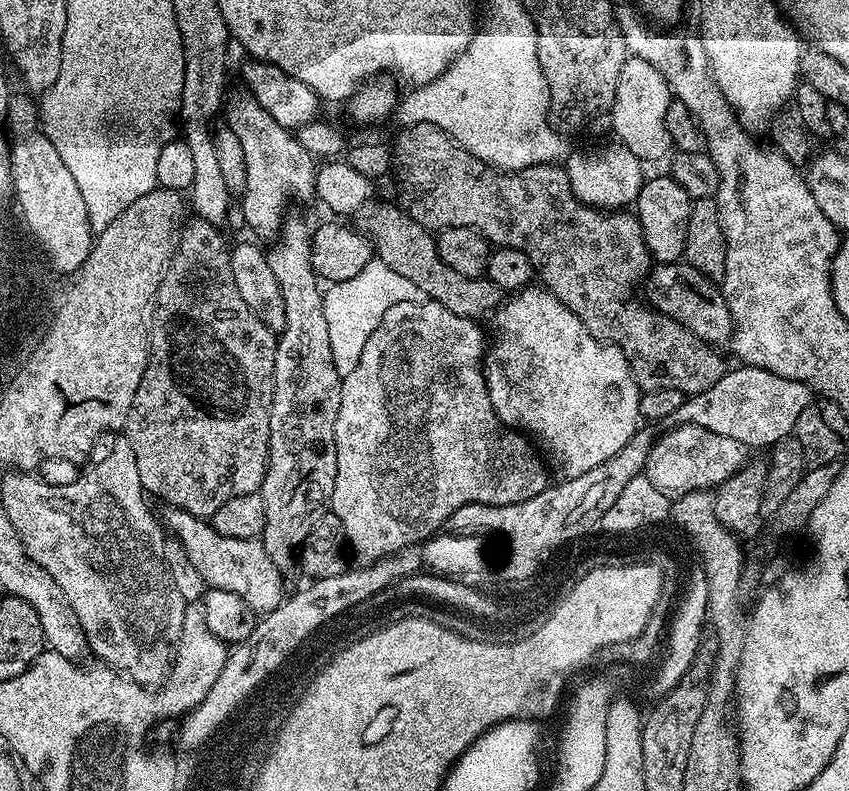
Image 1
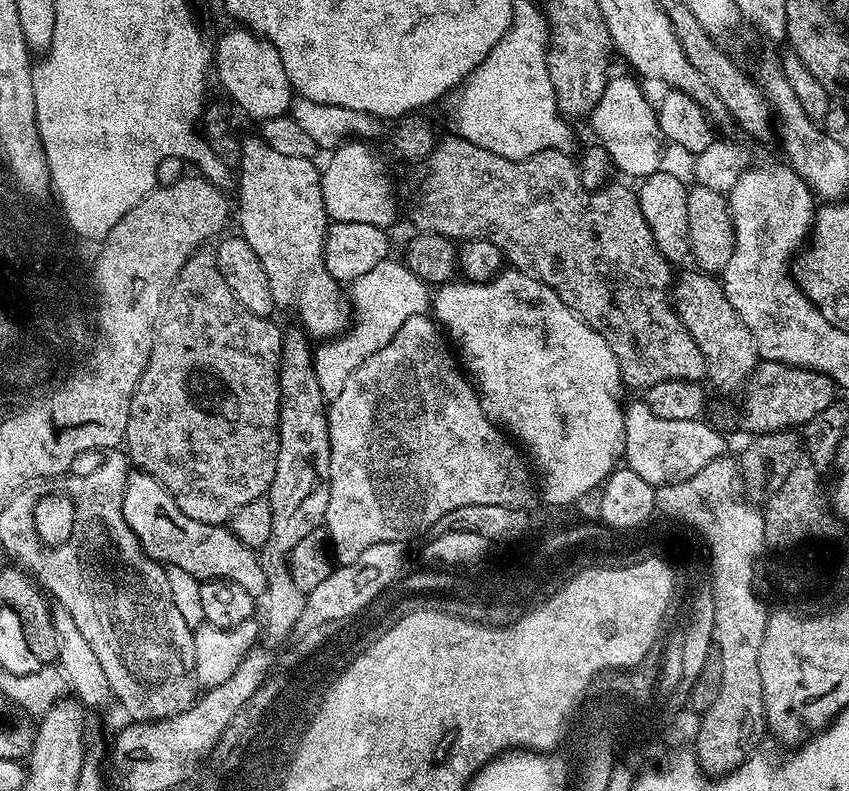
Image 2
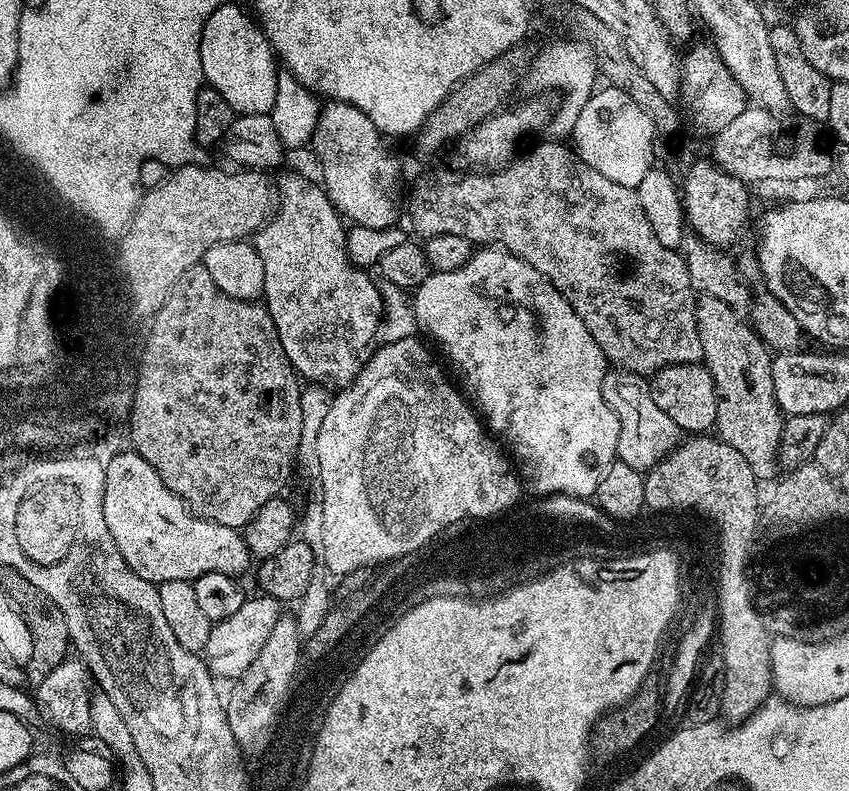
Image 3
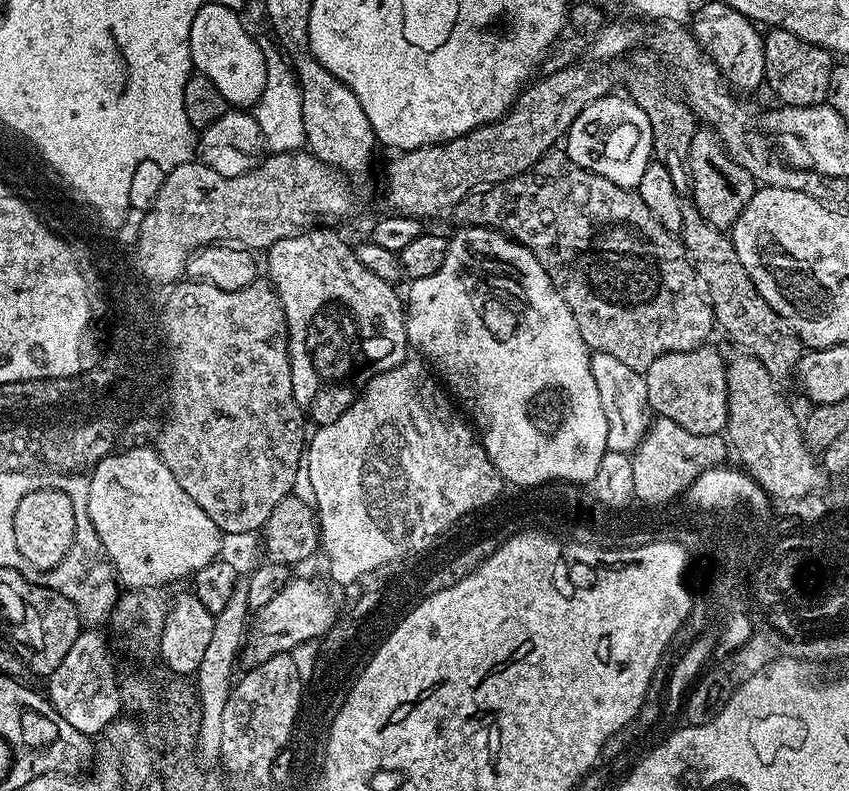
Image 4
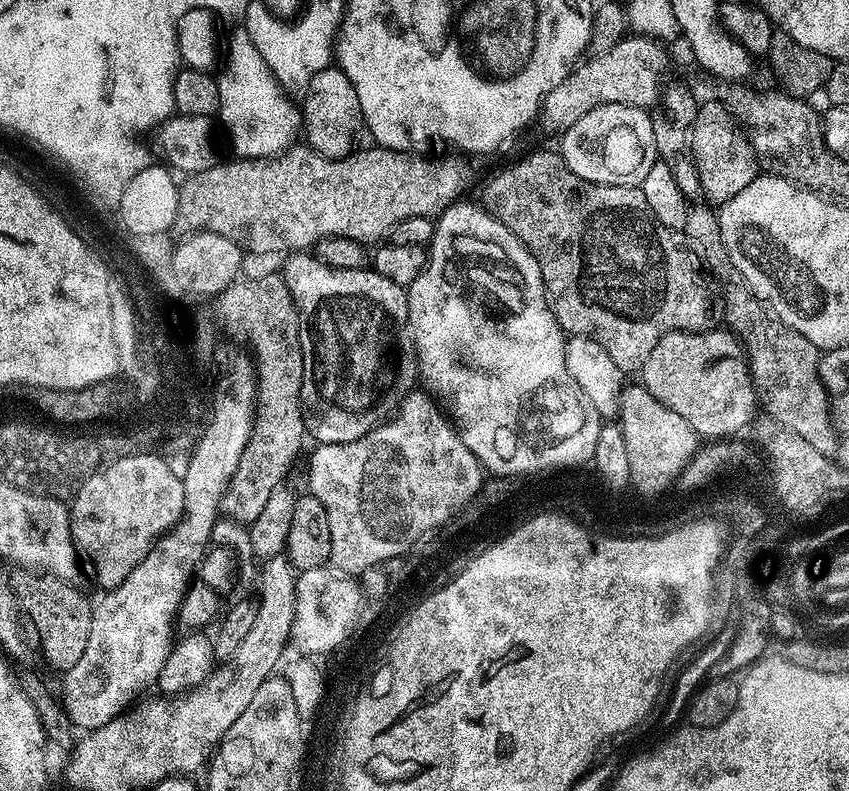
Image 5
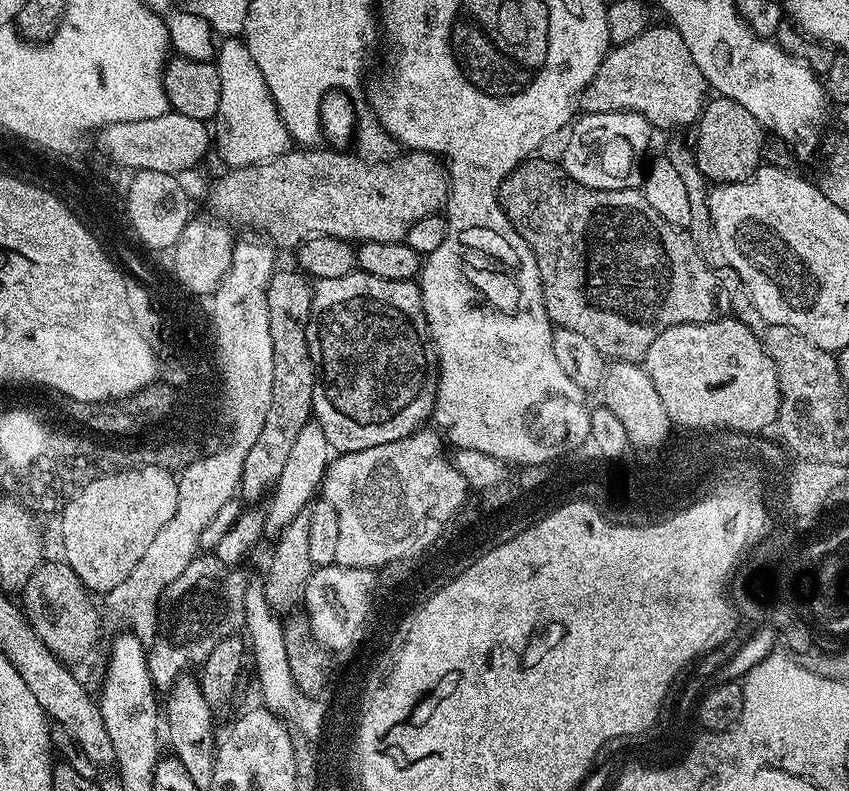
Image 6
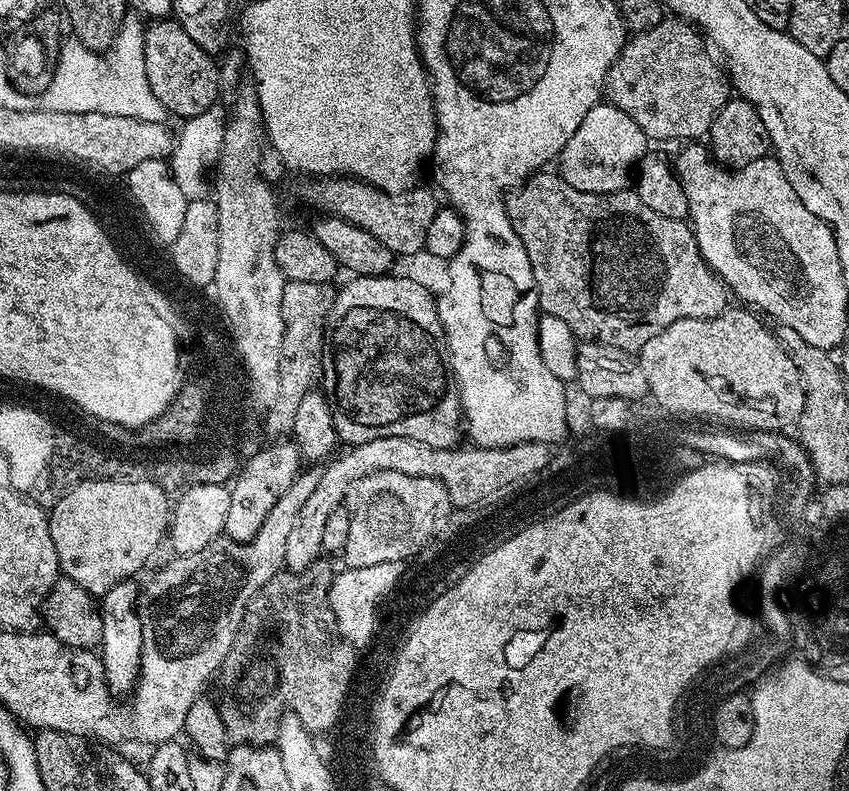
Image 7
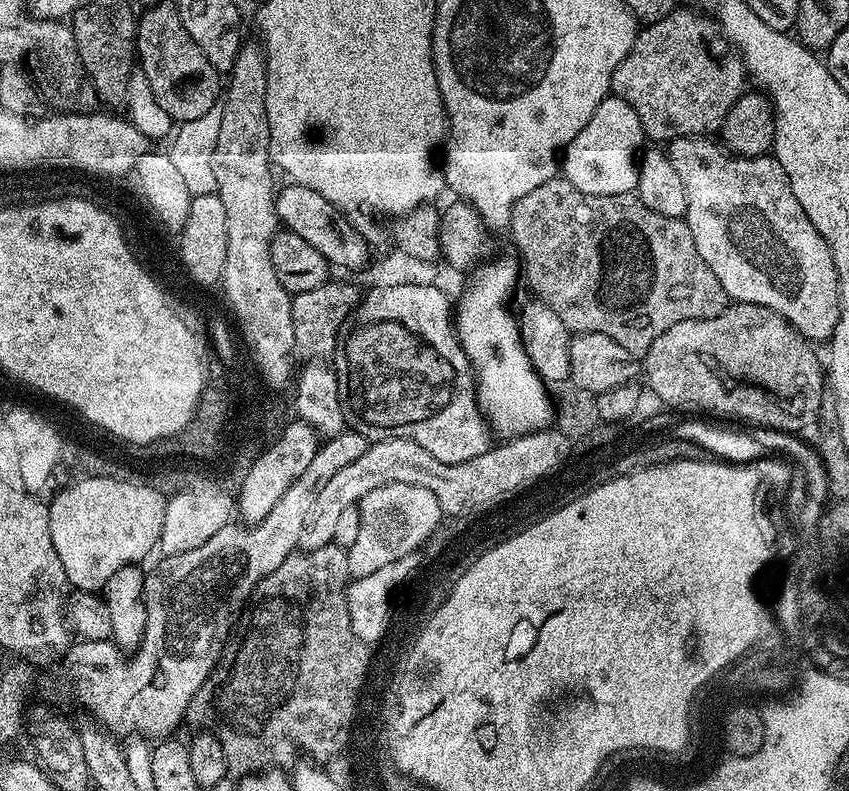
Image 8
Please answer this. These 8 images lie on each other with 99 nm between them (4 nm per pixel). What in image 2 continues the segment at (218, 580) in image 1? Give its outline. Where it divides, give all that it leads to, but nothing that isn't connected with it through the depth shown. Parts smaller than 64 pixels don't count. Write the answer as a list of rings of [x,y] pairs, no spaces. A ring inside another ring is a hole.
[[[139,470],[128,473],[122,498],[122,520],[140,544],[140,549],[158,564],[182,567],[197,580],[233,580],[253,594],[264,591],[264,571],[260,557],[227,527],[186,518],[174,498],[153,476]]]

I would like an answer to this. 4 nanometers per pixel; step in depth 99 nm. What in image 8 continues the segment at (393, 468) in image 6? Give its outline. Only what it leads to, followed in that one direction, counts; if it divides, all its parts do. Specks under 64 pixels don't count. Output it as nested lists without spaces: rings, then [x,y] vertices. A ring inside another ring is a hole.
[[[387,484],[378,490],[370,490],[370,494],[360,499],[358,507],[362,527],[358,530],[354,546],[346,550],[348,574],[352,578],[374,574],[374,570],[382,570],[382,566],[398,562],[408,549],[416,548],[428,532],[436,533],[442,524],[438,498],[417,484]]]

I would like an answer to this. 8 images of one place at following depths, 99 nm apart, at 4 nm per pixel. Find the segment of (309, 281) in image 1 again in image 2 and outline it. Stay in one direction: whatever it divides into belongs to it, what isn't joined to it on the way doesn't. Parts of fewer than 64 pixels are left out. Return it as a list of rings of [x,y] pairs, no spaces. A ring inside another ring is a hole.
[[[285,335],[284,353],[280,355],[278,466],[274,470],[274,478],[266,497],[274,526],[270,526],[270,538],[266,538],[266,546],[259,553],[260,565],[264,571],[264,591],[258,596],[258,616],[260,612],[262,632],[272,640],[284,637],[284,633],[302,615],[306,593],[298,590],[294,578],[290,578],[288,556],[294,546],[298,546],[298,542],[310,534],[310,530],[323,525],[328,505],[328,408],[318,386],[313,349],[308,349],[309,341],[303,335],[300,336]]]

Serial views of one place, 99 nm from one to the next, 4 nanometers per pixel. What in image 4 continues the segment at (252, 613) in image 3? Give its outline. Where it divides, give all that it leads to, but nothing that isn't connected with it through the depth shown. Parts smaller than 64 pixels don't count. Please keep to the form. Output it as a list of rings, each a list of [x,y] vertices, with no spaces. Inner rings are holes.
[[[289,579],[286,587],[274,594],[274,598],[270,598],[270,602],[266,602],[266,606],[262,606],[260,611],[255,613],[242,648],[245,665],[251,666],[262,660],[269,660],[288,645],[298,646],[330,630],[330,626],[338,619],[338,613],[331,594],[320,584],[322,583],[319,579]]]

